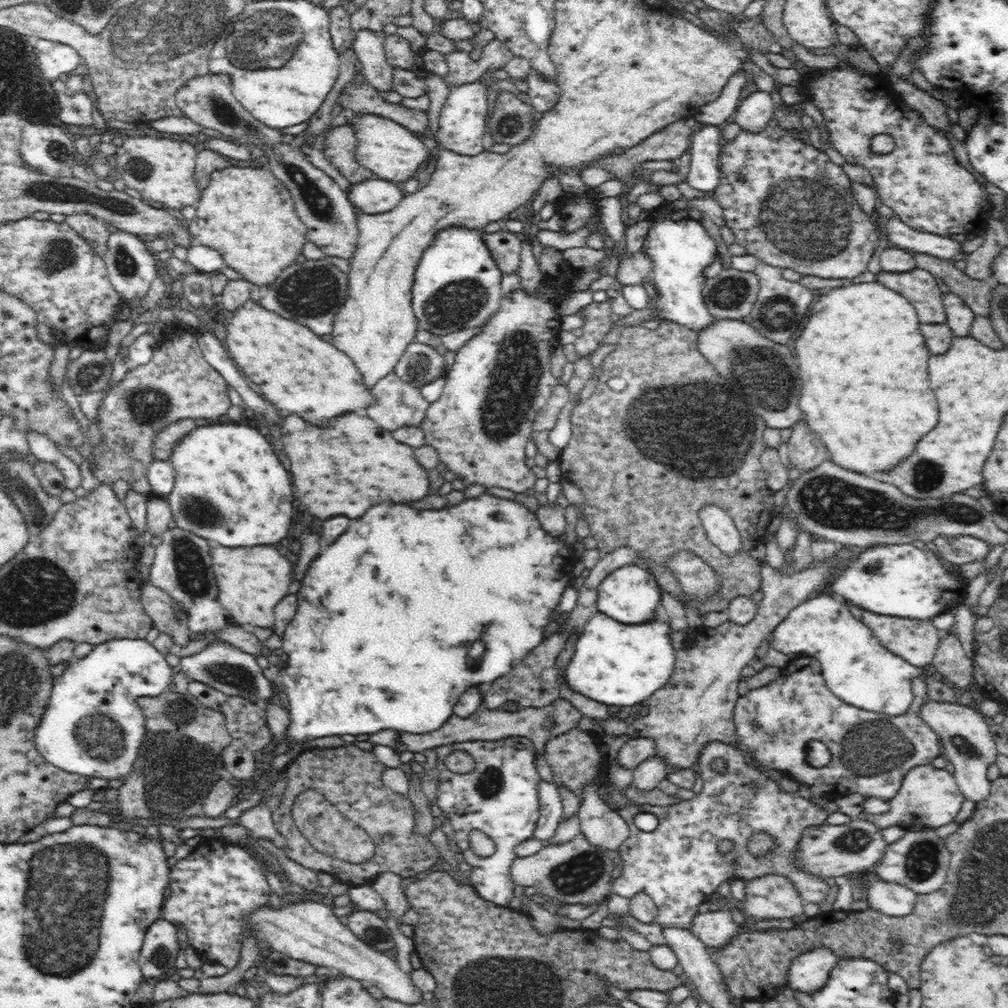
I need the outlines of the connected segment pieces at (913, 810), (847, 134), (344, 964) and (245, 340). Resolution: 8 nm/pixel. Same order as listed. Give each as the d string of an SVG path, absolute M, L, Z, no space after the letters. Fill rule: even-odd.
M922 765L911 768L901 782L900 790L888 801L889 811L882 815L873 815L864 810L857 811L858 819L867 819L875 823L880 829L889 826L901 828L919 828L919 826L942 826L954 820L962 801L966 800L956 784L953 774L948 774L945 769L933 765Z
M834 67L833 69L816 69L813 71L811 68L807 73L802 75L801 82L798 86L799 92L804 96L805 100L810 102L812 107L816 108L816 111L822 115L822 124L818 123L819 129L828 131L828 140L834 149L836 149L844 158L845 162L849 165L860 166L868 170L872 179L874 179L874 188L877 193L880 195L880 199L884 201L884 204L894 208L896 211L896 216L898 216L904 223L910 225L913 229L916 229L919 232L939 234L941 236L948 236L948 234L956 233L962 234L965 233L969 236L974 235L979 229L987 226L986 220L991 216L991 210L993 205L989 200L989 194L982 188L982 185L976 182L976 174L972 174L972 170L968 170L968 166L964 166L964 162L960 162L960 158L956 158L956 150L950 148L946 136L944 136L943 130L937 130L926 124L924 116L915 110L914 107L909 106L906 102L903 101L896 93L890 92L890 84L886 79L886 76L882 73L876 74L865 74L862 75L858 68L852 69L852 67ZM878 134L890 134L894 141L896 141L896 148L887 154L881 155L871 155L869 153L870 141L871 139Z
M306 902L306 904L296 904L284 910L270 910L270 912L266 912L266 908L257 910L256 907L250 922L258 928L254 932L258 932L262 938L268 938L270 948L274 948L274 951L297 961L316 966L329 966L330 969L340 970L346 976L356 978L358 981L366 980L366 984L379 988L384 998L395 999L396 1002L402 1003L424 1003L424 993L414 985L411 975L405 973L394 958L390 960L386 952L370 950L367 943L352 934L347 926L336 922L330 908L322 904Z
M244 301L227 324L218 324L223 343L242 375L275 406L294 412L312 424L328 424L330 418L364 410L375 404L360 371L338 347L320 340L307 326L280 316L254 301Z

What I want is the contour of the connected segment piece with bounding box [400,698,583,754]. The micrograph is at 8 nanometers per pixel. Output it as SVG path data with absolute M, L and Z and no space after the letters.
M554 699L550 704L541 707L520 707L515 711L480 708L472 717L459 718L453 716L438 730L426 734L402 733L400 742L408 746L408 752L415 753L424 749L449 745L466 741L497 741L506 737L524 737L532 741L535 750L543 754L545 744L556 736L567 734L580 727L583 714L571 703L564 699Z

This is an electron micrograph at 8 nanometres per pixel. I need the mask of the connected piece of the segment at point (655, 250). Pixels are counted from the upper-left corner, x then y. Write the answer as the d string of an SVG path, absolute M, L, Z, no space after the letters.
M662 191L659 197L661 199L659 205L649 210L646 219L649 220L649 226L641 248L650 256L651 262L654 262L652 275L655 286L652 292L657 297L658 314L663 320L699 331L715 320L704 305L702 288L707 280L704 270L719 258L718 246L700 221L690 219L688 216L674 220L668 215L668 204L674 200L669 199L666 191Z

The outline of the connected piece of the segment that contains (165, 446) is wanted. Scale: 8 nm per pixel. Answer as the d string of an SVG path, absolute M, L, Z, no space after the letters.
M181 418L166 424L160 430L157 430L152 437L152 456L158 460L168 460L171 453L171 446L189 430L198 425L205 425L204 418Z

